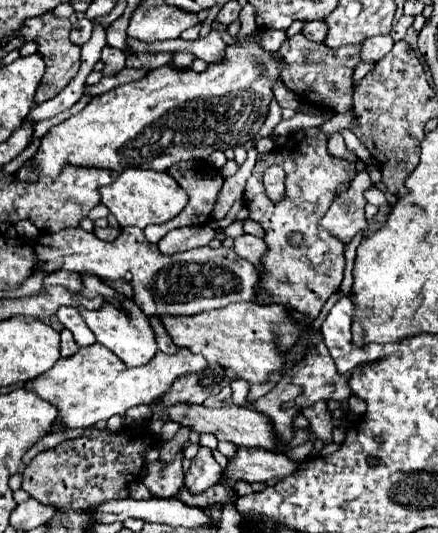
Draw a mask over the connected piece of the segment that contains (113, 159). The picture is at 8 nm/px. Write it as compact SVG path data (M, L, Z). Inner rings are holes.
M253 32L245 40L227 46L221 62L207 64L207 70L195 72L191 68L175 68L171 64L147 72L141 80L113 88L95 96L79 114L53 126L39 142L31 160L17 170L17 180L37 180L41 174L57 178L65 166L75 168L103 168L121 172L123 168L149 168L163 172L179 160L205 160L215 150L241 146L259 132L269 114L273 100L273 84L279 82L283 58L261 46L261 32Z

